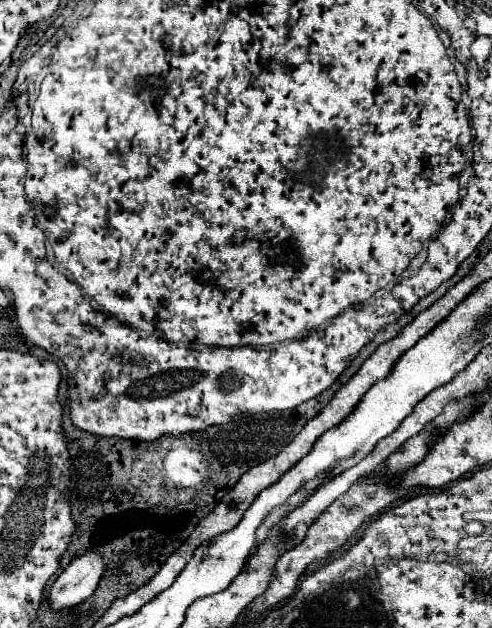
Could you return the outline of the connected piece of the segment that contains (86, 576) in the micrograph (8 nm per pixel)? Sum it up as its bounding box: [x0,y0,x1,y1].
[48,553,104,611]

